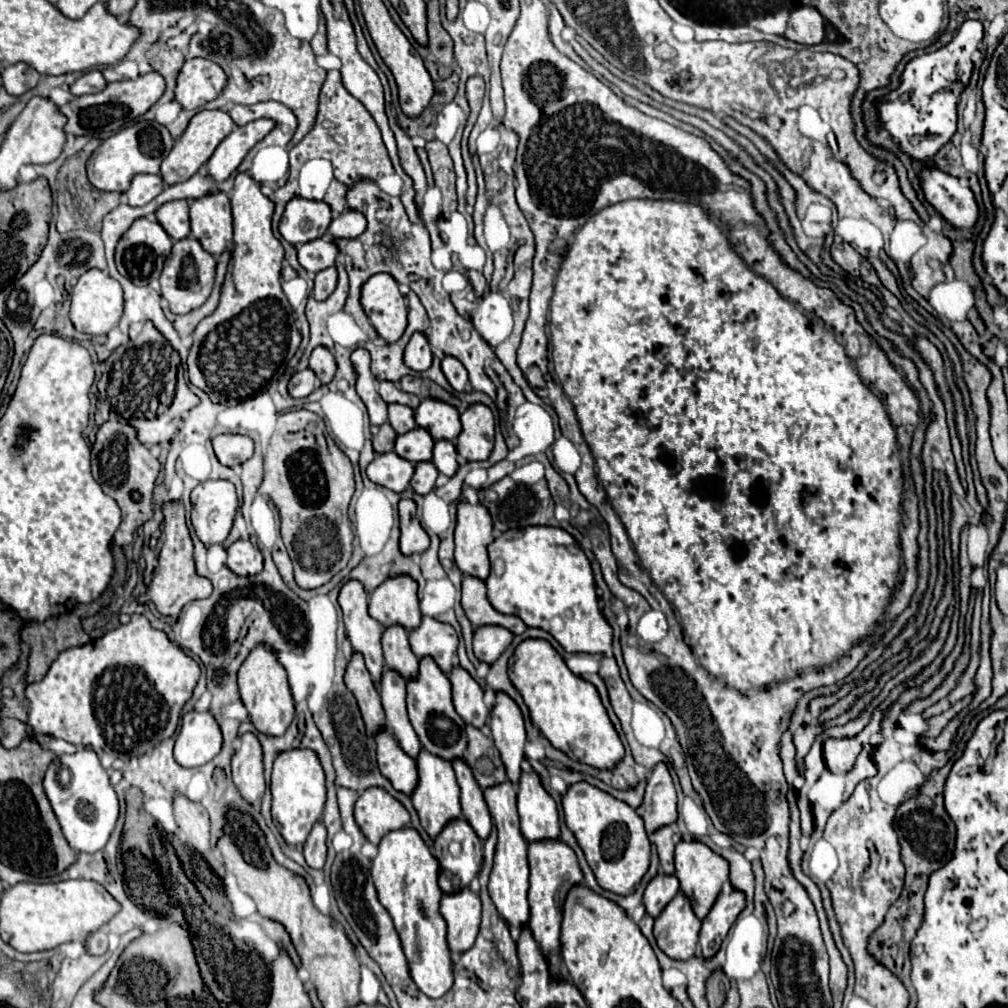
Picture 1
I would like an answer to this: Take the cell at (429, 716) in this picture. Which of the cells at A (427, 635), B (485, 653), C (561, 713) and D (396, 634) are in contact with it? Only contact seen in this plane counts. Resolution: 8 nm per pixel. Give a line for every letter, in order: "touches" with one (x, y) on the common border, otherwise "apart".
A: touches (436, 665)
B: apart
C: apart
D: touches (417, 673)

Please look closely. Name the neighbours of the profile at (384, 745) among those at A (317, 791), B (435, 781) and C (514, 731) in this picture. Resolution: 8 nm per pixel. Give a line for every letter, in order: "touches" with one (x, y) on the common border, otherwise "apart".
A: apart
B: touches (417, 778)
C: apart

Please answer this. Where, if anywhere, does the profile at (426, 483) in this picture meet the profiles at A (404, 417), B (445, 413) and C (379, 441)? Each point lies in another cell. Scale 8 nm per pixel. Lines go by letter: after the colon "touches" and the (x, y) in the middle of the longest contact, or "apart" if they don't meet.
A: apart
B: apart
C: apart

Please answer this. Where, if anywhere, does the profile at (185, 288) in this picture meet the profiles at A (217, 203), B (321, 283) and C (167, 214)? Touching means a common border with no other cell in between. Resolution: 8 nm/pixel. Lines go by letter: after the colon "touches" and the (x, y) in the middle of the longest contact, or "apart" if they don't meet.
A: touches (203, 247)
B: apart
C: touches (182, 239)

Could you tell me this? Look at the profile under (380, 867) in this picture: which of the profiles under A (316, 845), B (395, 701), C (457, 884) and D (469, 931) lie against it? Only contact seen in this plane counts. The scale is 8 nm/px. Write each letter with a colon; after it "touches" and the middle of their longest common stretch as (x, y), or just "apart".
A: apart
B: apart
C: touches (437, 871)
D: touches (445, 926)

